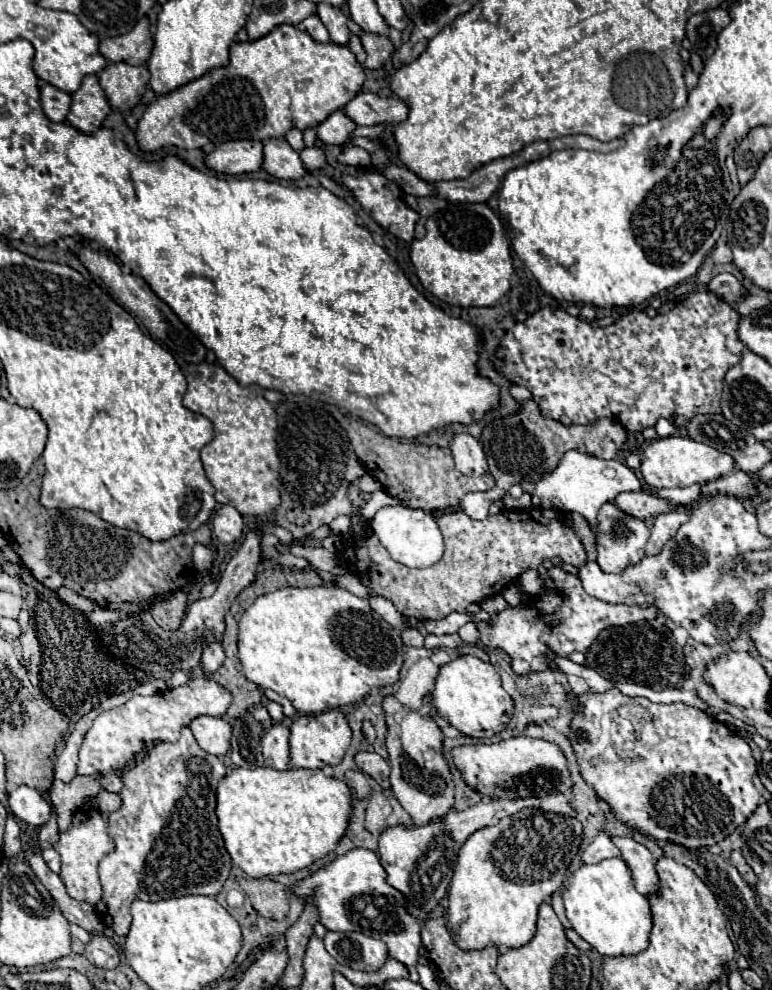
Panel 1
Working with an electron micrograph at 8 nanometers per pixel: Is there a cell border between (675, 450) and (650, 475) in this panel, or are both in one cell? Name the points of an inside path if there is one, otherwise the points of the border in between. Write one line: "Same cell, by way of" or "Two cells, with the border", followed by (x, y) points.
Same cell, by way of (656, 455), (647, 475)

